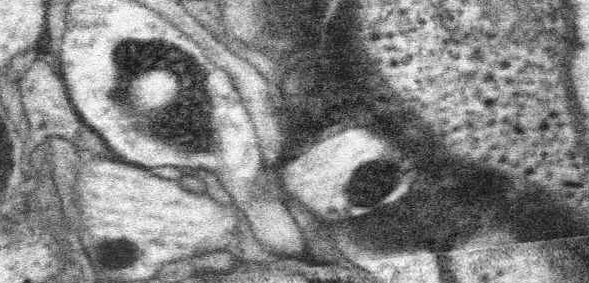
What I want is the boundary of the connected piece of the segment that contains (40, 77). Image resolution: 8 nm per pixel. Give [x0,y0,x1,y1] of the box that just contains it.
[17,61,84,150]

